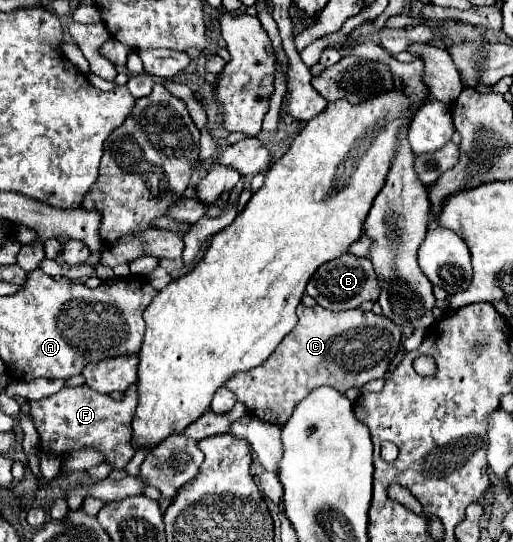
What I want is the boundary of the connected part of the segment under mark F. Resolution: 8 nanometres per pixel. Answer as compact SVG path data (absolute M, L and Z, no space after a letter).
M137 383L125 391L123 401L113 401L109 395L101 395L87 385L81 387L63 387L51 397L41 401L31 401L31 417L41 437L41 447L53 451L55 455L69 455L85 445L93 445L105 453L107 463L115 469L123 469L135 455L131 419L139 403Z

